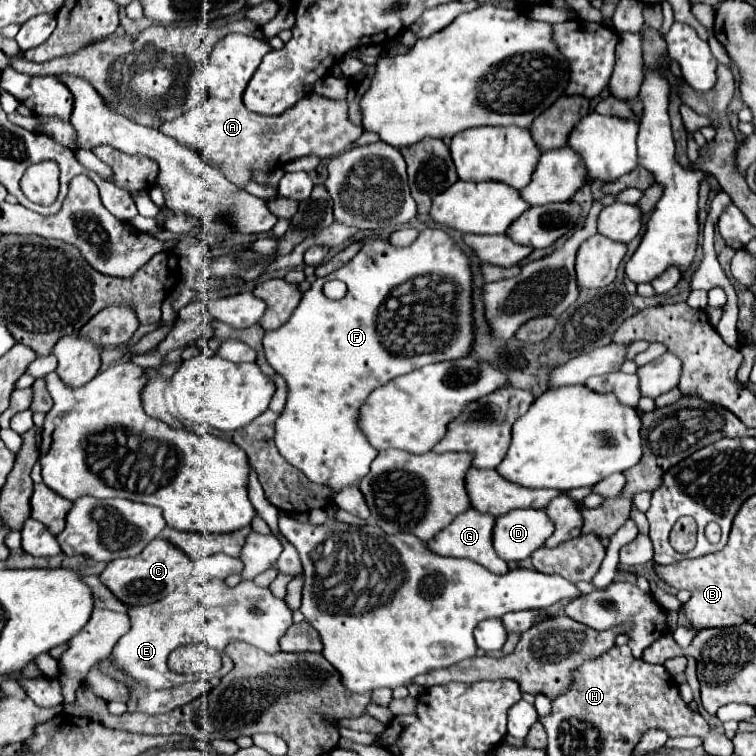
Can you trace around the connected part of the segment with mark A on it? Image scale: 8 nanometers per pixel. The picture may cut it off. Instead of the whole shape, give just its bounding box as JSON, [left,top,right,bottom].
[167,35,363,187]

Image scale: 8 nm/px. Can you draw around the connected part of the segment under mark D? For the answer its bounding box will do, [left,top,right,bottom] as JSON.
[493,509,555,561]

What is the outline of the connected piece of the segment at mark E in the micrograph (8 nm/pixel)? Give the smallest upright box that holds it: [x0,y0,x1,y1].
[113,555,293,689]

